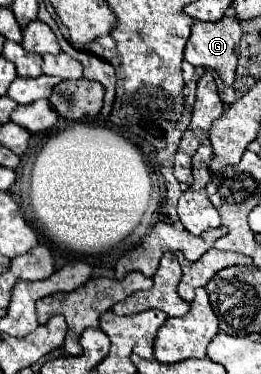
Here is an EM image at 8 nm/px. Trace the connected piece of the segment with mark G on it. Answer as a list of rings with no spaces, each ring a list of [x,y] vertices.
[[[224,16],[218,22],[198,22],[194,20],[192,24],[192,34],[186,42],[184,58],[196,66],[196,68],[212,68],[218,72],[222,82],[226,86],[232,86],[234,76],[236,76],[236,60],[238,60],[238,40],[242,36],[240,22],[236,16]]]

